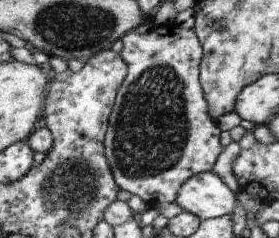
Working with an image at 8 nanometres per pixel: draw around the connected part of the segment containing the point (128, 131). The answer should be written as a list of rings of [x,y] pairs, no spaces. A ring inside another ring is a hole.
[[[178,24],[150,28],[146,33],[137,33],[135,28],[123,36],[122,41],[121,56],[127,65],[127,73],[108,119],[104,140],[106,159],[118,187],[138,195],[146,204],[156,201],[159,206],[165,205],[176,201],[184,181],[211,171],[223,151],[220,128],[208,115],[208,103],[199,80],[203,47],[193,28],[182,28]]]

